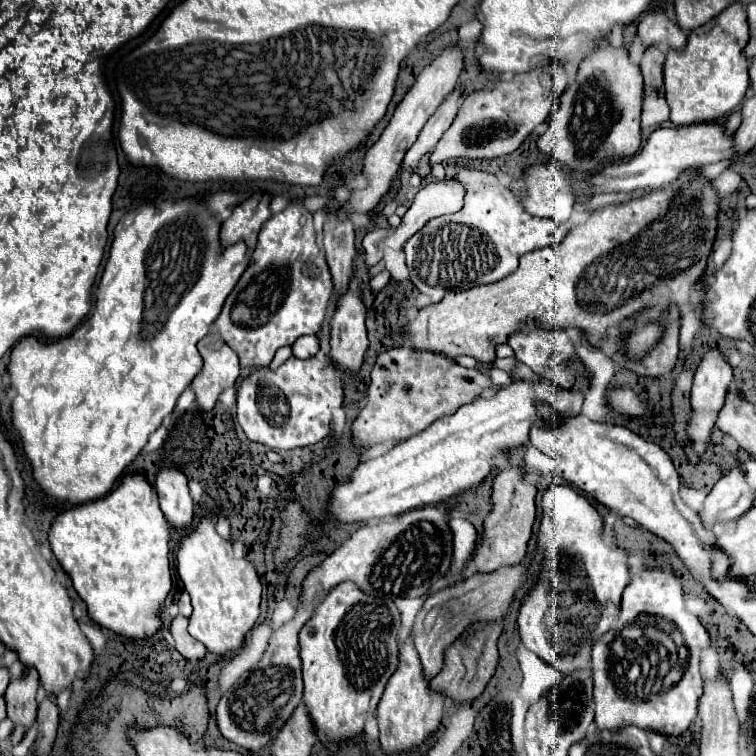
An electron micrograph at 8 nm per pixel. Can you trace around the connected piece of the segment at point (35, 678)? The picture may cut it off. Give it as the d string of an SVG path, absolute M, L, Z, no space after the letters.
M23 667L23 675L13 679L5 691L7 701L7 715L13 719L15 725L31 727L37 717L37 695L39 689L39 675L33 667Z

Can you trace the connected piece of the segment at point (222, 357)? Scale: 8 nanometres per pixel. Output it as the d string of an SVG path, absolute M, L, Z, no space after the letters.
M217 335L203 337L199 341L199 353L203 357L203 369L193 379L193 389L197 393L197 403L201 409L211 409L219 393L233 387L241 375L237 353L221 341Z

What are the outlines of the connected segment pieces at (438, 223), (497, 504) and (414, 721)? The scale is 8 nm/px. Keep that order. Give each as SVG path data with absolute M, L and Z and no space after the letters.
M463 167L455 177L469 183L465 207L459 213L429 221L403 247L409 279L421 293L429 295L433 303L445 293L465 291L507 277L517 269L521 253L553 245L571 229L570 223L557 225L553 219L529 215L495 175Z
M515 447L505 451L507 467L499 469L493 479L491 503L493 509L483 521L483 537L473 553L475 573L491 573L501 567L513 567L525 557L527 541L531 537L531 527L535 521L535 485L525 479L525 469L521 459L525 455L525 447Z
M407 637L399 645L399 667L389 677L385 691L381 695L381 701L377 705L381 747L387 753L393 753L393 751L407 751L413 745L421 745L427 739L427 735L437 731L443 715L443 703L445 703L445 695L429 687L429 681L423 675L423 667L419 661L419 653L413 645L413 639Z

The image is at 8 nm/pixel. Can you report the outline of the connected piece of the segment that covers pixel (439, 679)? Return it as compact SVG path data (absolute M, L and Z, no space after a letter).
M487 621L479 631L473 631L465 639L457 639L453 645L445 649L445 663L441 673L431 681L433 689L443 689L443 693L459 703L473 701L481 695L487 681L495 673L497 667L497 639L503 631L503 623L499 621Z

